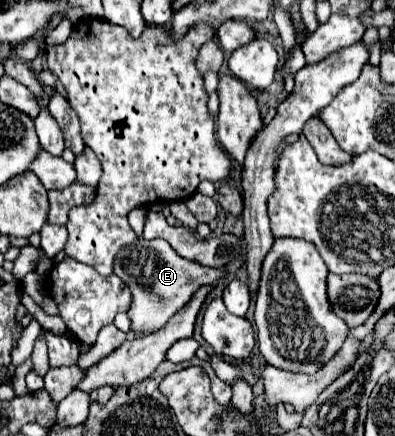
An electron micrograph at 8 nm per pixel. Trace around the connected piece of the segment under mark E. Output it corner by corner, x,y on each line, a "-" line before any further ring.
152,239
152,241
136,241
128,247
124,247
116,261
114,261
114,273
122,277
122,281
132,291
132,311
128,311
132,333
146,335
160,331
170,317
174,317
184,305
190,303
192,295
202,287
210,285
216,279
220,279
226,269
210,269
196,261
188,261
180,257
164,239

